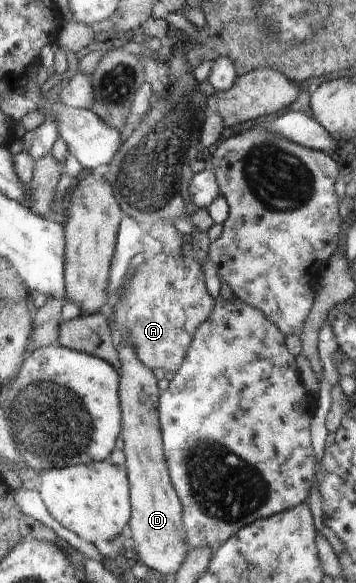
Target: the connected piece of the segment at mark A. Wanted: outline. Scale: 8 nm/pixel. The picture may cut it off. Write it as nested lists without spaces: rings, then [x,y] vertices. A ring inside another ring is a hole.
[[[158,249],[154,258],[146,260],[136,272],[117,289],[116,297],[110,301],[112,314],[109,317],[110,329],[120,333],[122,342],[130,342],[136,350],[138,359],[151,370],[164,369],[176,371],[193,340],[199,325],[212,313],[215,299],[208,294],[201,263],[192,255],[173,256]]]

